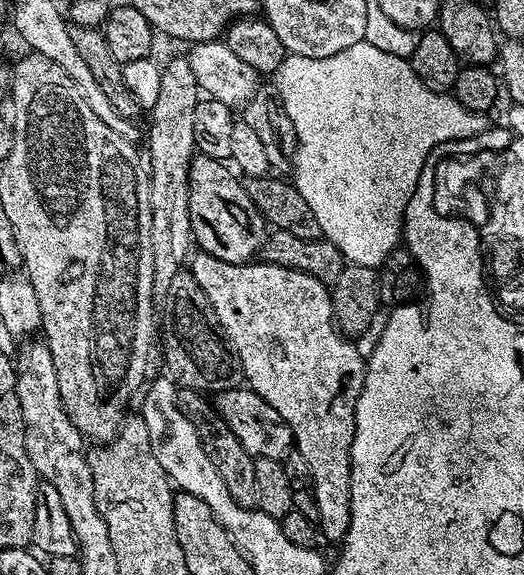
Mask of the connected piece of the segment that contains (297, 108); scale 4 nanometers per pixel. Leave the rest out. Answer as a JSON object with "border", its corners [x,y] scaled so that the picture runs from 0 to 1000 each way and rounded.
{"border":[[[702,73],[670,77],[639,97],[588,101],[546,94],[525,130],[536,172],[563,216],[567,263],[555,315],[586,348],[616,412],[658,447],[668,463],[725,466],[769,414],[777,348],[805,310],[807,292],[834,254],[908,240],[929,224],[927,200],[903,198],[863,162],[832,163],[800,139],[781,101],[763,101]]]}

